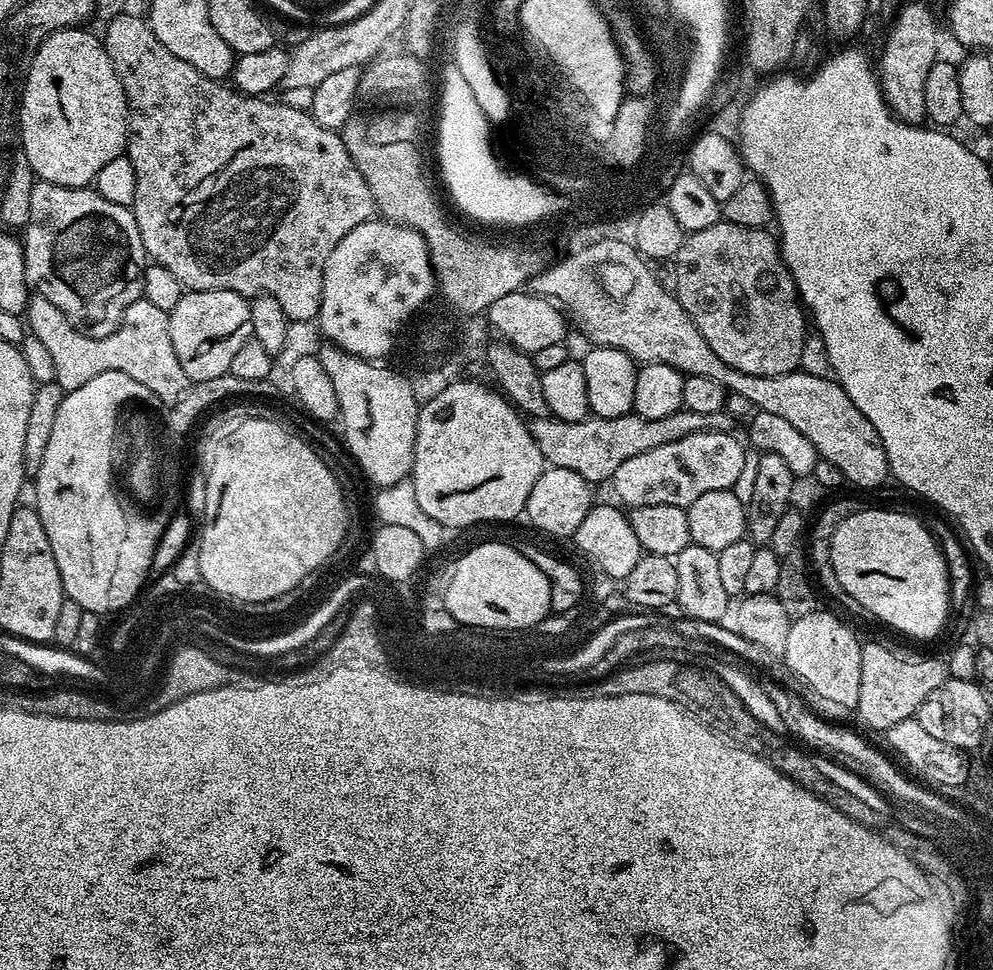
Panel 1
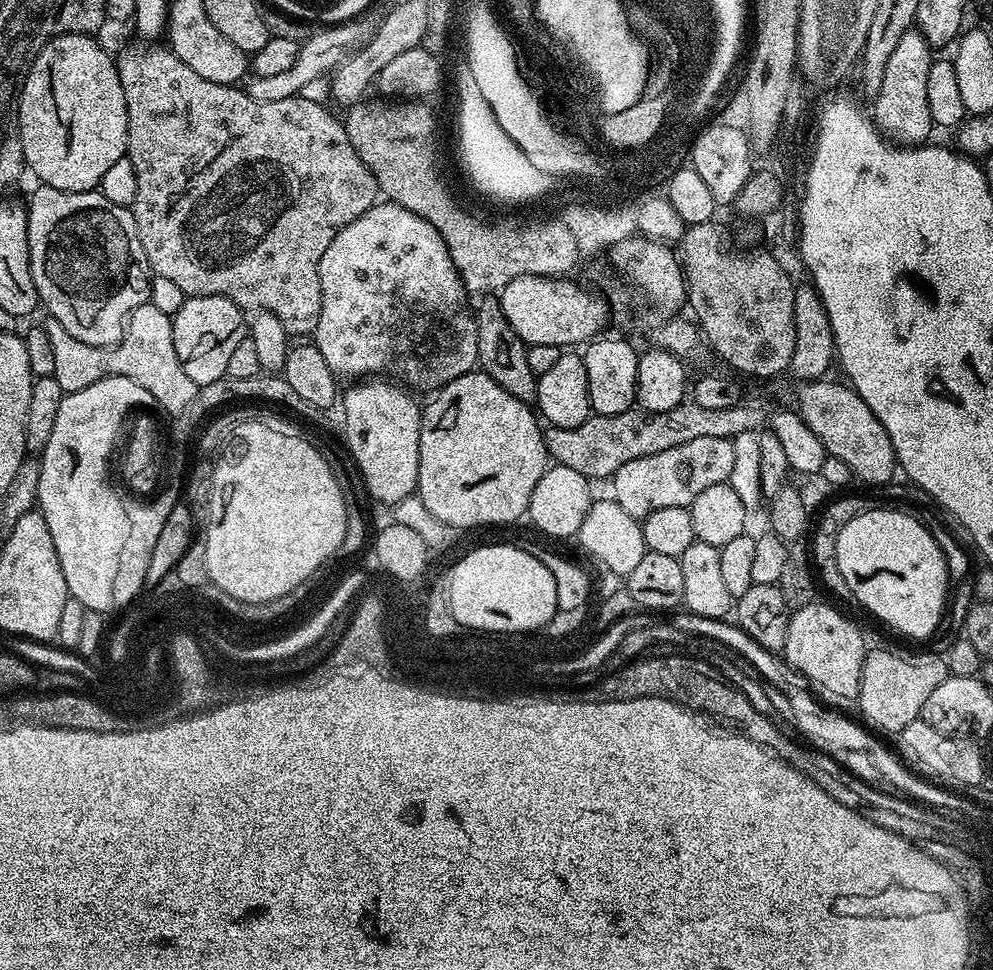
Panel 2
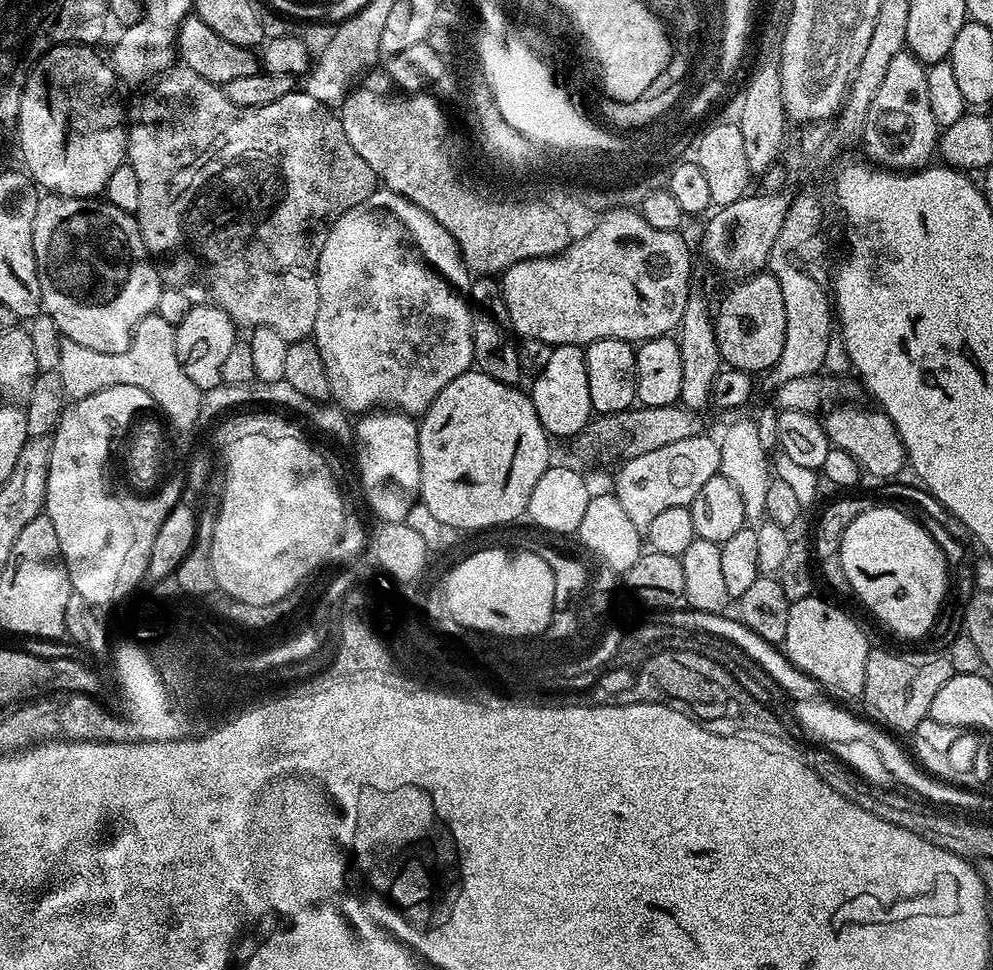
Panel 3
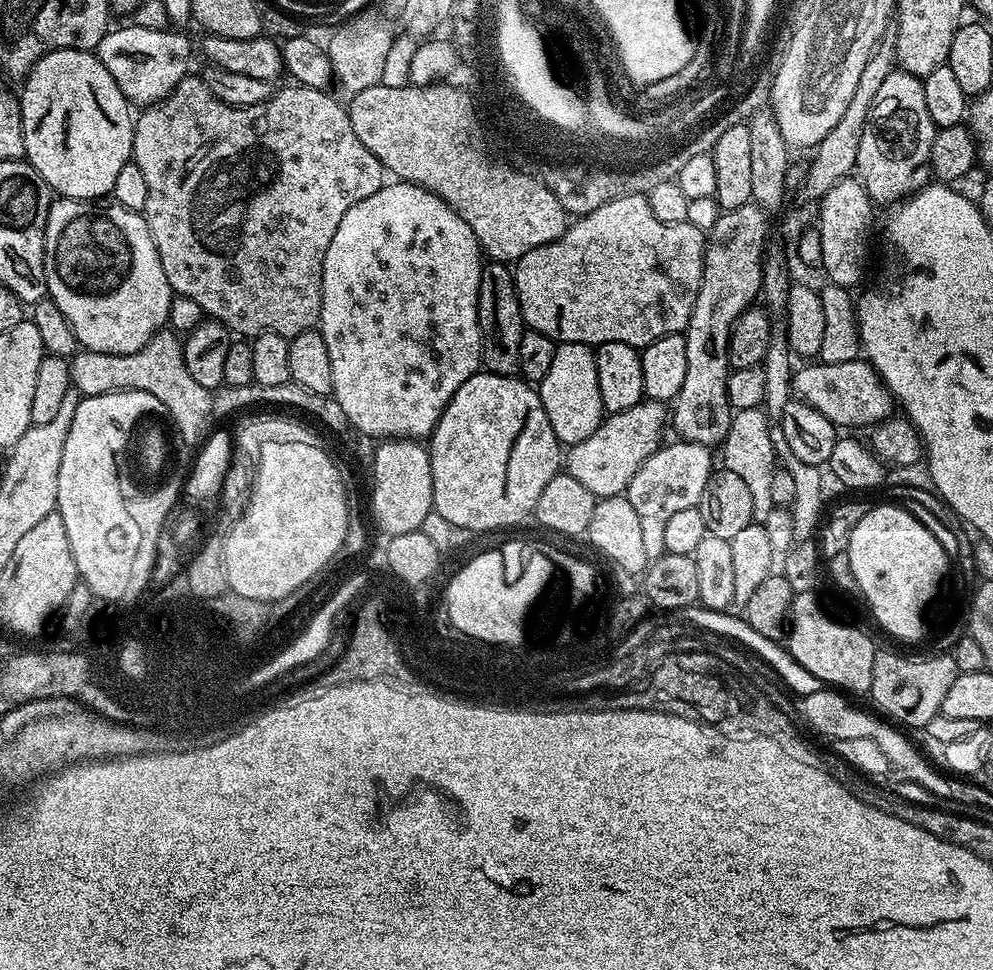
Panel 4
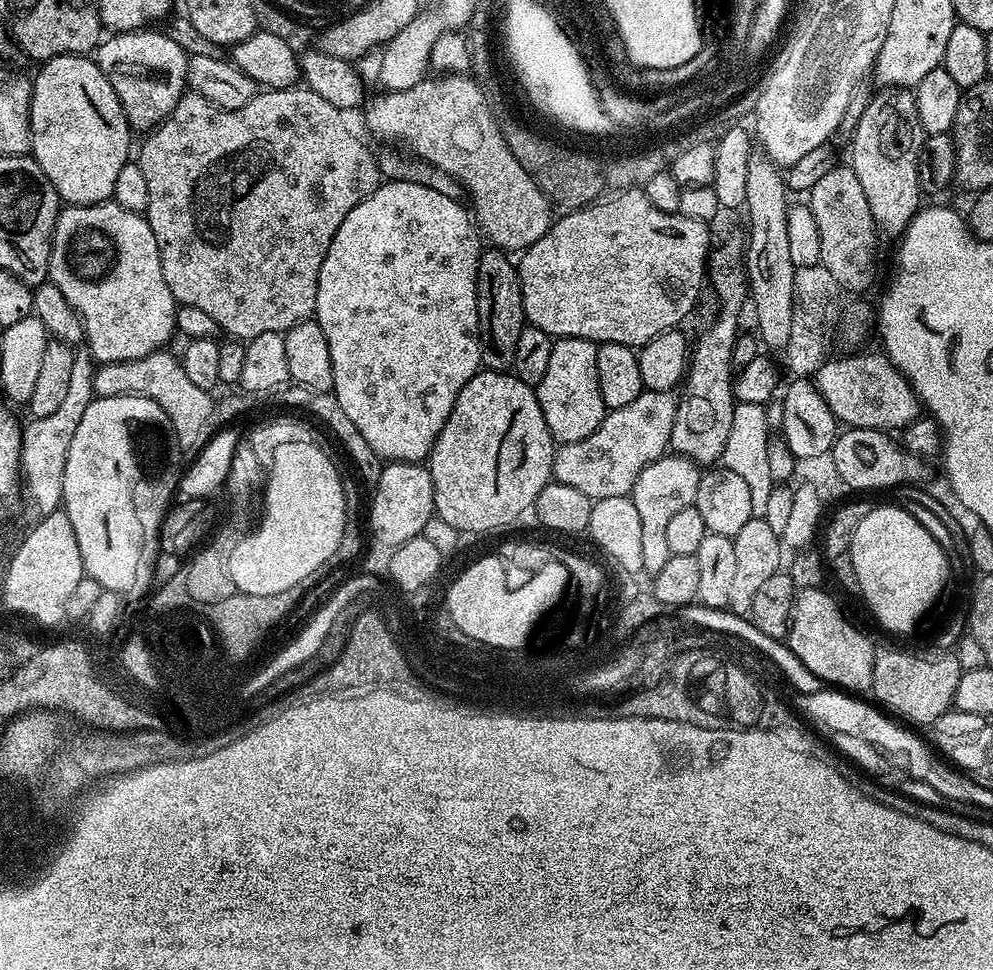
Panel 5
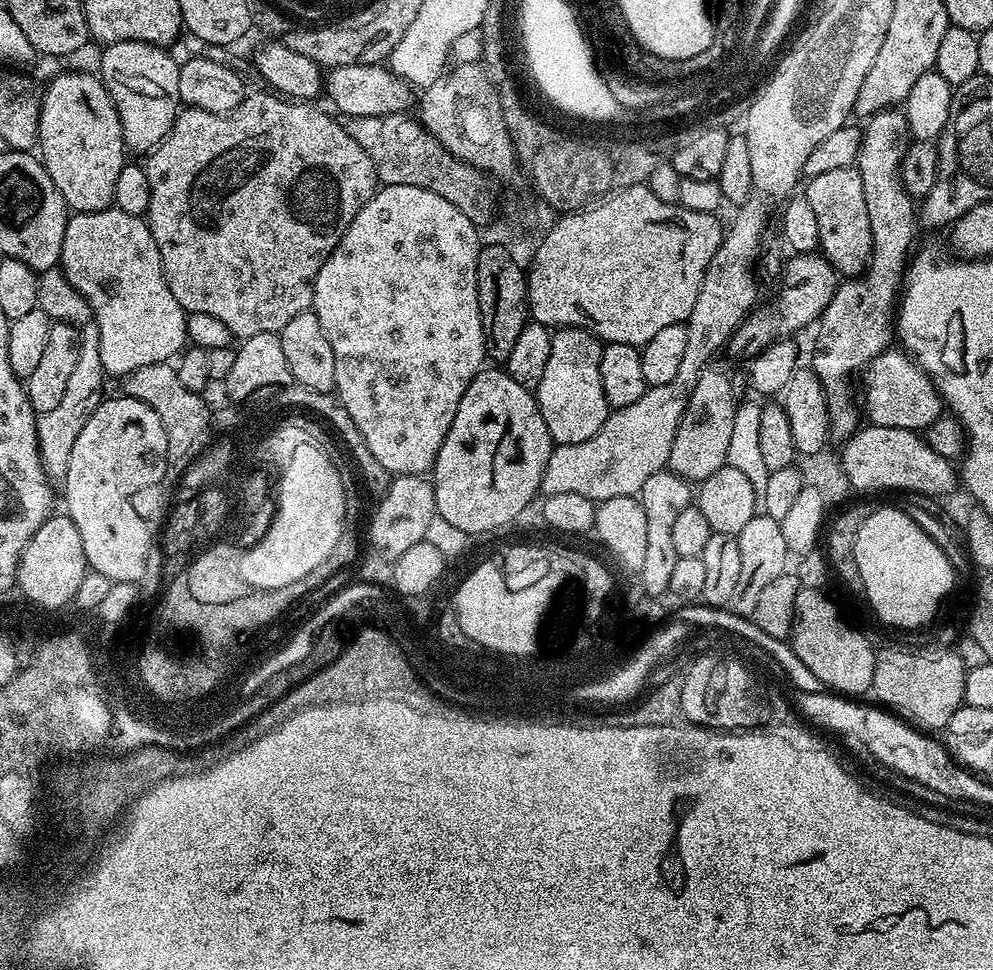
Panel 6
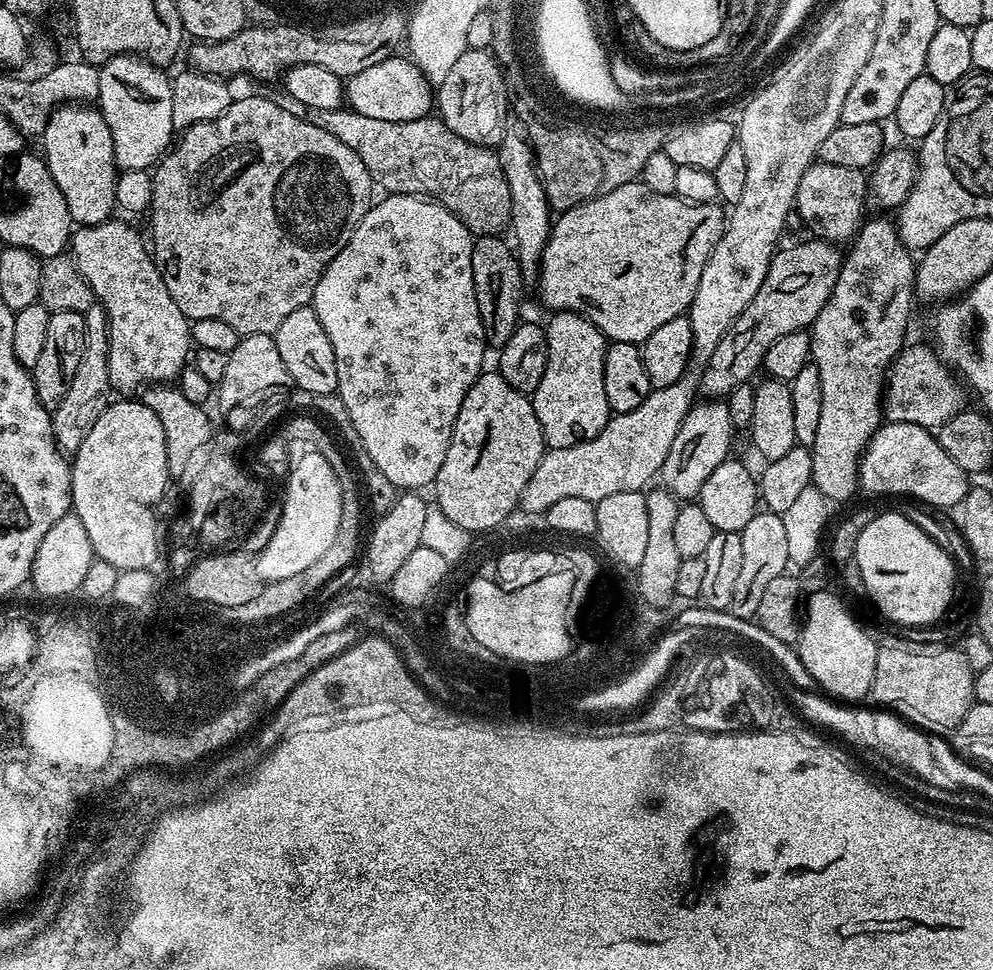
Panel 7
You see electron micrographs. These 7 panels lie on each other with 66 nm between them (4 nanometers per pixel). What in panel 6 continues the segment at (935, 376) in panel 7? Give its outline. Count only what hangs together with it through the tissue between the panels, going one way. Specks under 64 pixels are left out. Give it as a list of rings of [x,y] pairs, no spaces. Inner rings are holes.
[[[889,348],[872,359],[861,373],[862,412],[868,416],[871,425],[887,426],[891,429],[910,429],[923,432],[944,412],[940,392],[916,361],[903,349]]]

